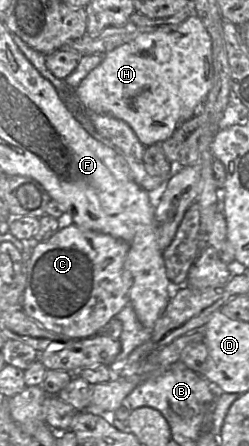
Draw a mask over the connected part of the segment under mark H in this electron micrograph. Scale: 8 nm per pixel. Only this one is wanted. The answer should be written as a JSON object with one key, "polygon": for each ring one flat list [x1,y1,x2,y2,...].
{"polygon":[[197,16,188,17,178,26,162,26,156,31,142,33,103,57,103,61,73,90,74,97,87,111,126,122,145,147,169,139,182,123,195,115,196,108,204,103,212,87,212,40]]}

